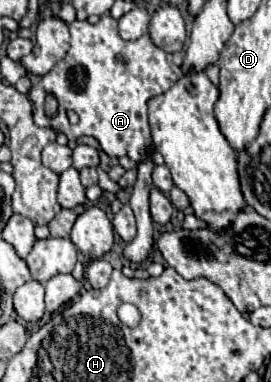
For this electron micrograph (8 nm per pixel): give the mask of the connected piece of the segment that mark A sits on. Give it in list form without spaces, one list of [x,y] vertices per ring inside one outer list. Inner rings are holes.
[[[102,16],[98,24],[90,24],[86,20],[74,20],[70,24],[70,34],[72,34],[72,42],[70,42],[68,54],[48,74],[44,74],[40,78],[40,82],[34,84],[32,90],[28,92],[28,98],[34,104],[34,122],[42,128],[52,128],[52,130],[66,134],[68,140],[76,140],[84,134],[94,136],[108,156],[116,156],[116,158],[128,156],[134,162],[142,162],[144,152],[150,150],[150,146],[152,146],[146,104],[150,98],[160,96],[162,92],[168,92],[172,88],[172,84],[180,80],[182,70],[178,66],[174,66],[168,52],[164,52],[160,46],[156,46],[152,42],[150,34],[144,34],[132,42],[122,40],[118,34],[118,20],[114,20],[112,16]],[[48,94],[54,94],[58,100],[56,116],[46,114],[44,100]],[[68,110],[74,110],[78,114],[78,124],[68,122],[68,116],[66,116]]]

